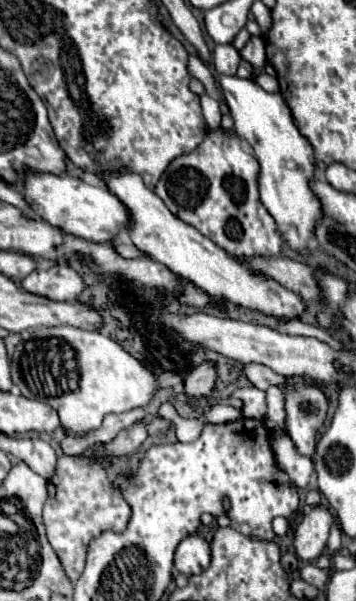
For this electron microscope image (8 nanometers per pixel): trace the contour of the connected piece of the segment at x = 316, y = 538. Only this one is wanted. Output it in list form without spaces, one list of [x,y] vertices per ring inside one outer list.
[[[314,506],[308,514],[304,514],[302,522],[296,526],[294,532],[294,546],[300,560],[316,560],[322,554],[334,522],[336,518],[324,506]]]

